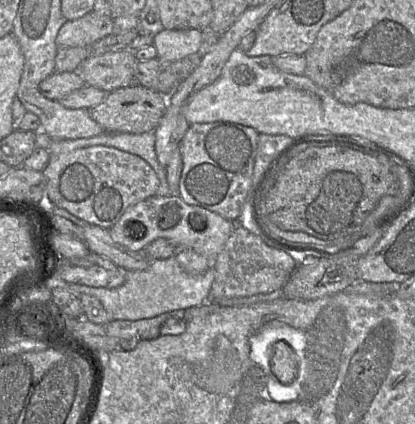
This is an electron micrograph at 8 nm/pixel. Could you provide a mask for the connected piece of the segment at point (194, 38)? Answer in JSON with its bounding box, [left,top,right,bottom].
[154,29,204,61]

